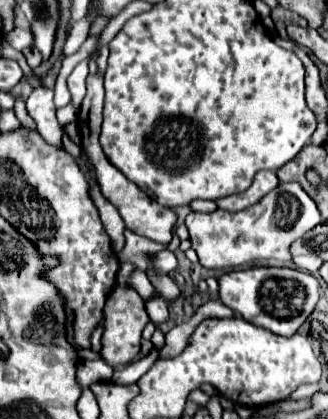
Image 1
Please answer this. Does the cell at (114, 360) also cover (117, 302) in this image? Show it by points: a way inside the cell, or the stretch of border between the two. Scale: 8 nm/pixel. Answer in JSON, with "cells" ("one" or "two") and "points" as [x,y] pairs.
{"cells":"one","points":[[124,351],[129,311]]}

